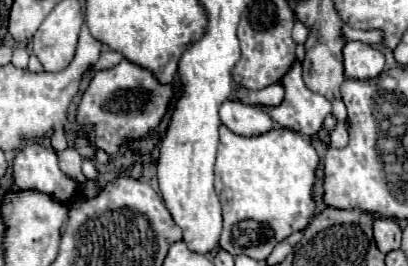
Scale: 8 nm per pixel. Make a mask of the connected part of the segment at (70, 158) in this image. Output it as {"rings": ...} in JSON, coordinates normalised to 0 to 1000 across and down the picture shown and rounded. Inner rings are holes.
{"rings":[[[159,560],[145,575],[145,613],[150,613],[150,635],[184,680],[194,680],[199,711],[208,711],[208,658],[199,650],[199,613],[203,613],[203,590],[184,568],[184,560]]]}

